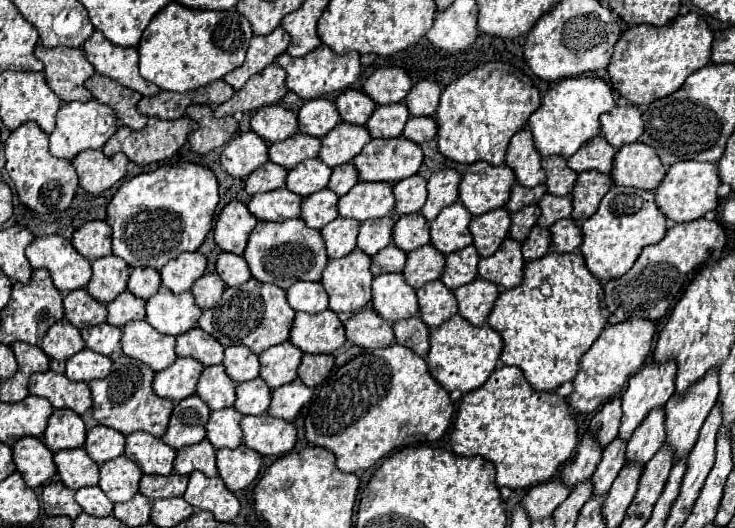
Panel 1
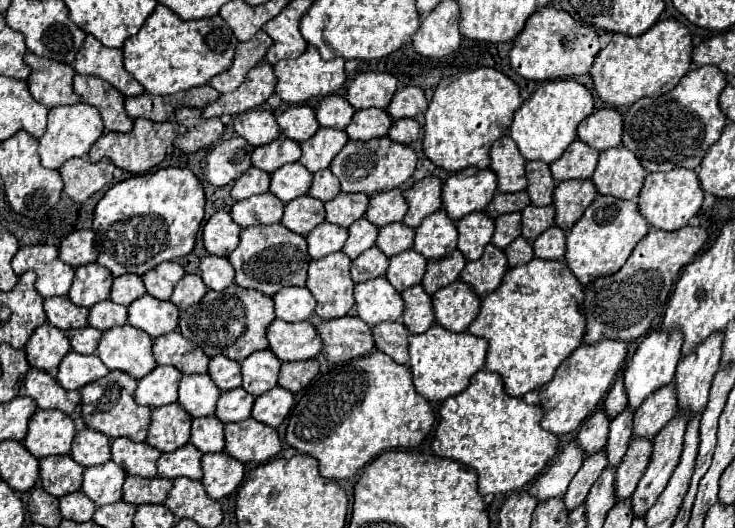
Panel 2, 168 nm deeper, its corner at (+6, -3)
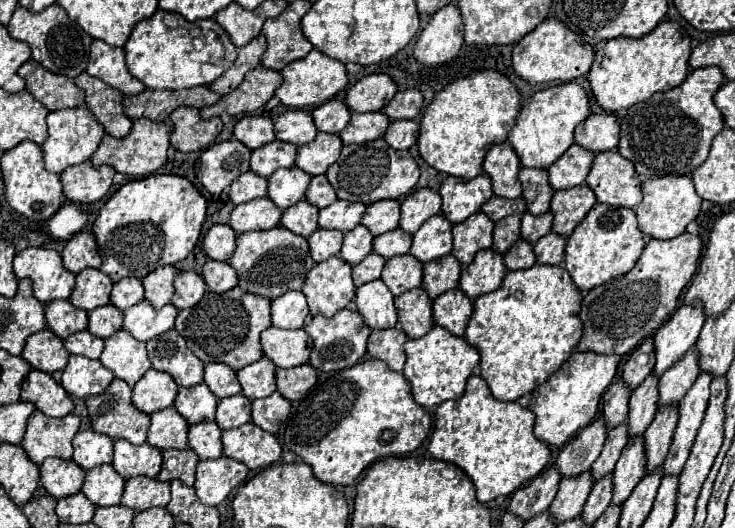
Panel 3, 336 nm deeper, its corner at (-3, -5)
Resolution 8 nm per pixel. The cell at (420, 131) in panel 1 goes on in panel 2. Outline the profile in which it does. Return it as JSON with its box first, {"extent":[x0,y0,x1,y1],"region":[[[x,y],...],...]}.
{"extent":[388,118,420,144],"region":[[[412,118],[394,120],[394,124],[388,130],[388,138],[392,142],[398,142],[398,144],[410,144],[410,142],[414,142],[418,138],[418,134],[420,134],[420,126]]]}

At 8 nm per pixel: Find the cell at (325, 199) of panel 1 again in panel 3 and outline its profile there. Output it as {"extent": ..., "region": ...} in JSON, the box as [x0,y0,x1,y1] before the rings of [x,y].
{"extent":[281,200,319,238],"region":[[[301,200],[301,202],[293,204],[291,208],[287,208],[283,212],[281,226],[291,230],[293,234],[309,238],[319,228],[317,226],[317,216],[319,216],[319,208],[315,208],[307,200]]]}

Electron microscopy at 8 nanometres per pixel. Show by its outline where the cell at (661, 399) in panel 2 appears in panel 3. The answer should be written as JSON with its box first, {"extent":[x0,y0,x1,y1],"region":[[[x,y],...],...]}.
{"extent":[659,352,699,406],"region":[[[687,352],[679,364],[673,364],[659,378],[659,406],[677,406],[687,390],[695,384],[699,370],[695,368],[695,352]]]}

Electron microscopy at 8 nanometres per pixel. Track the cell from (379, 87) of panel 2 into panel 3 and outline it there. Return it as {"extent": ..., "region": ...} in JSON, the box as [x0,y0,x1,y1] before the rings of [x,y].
{"extent":[345,74,397,112],"region":[[[371,74],[353,84],[345,96],[351,112],[383,110],[397,94],[397,84],[387,74]]]}

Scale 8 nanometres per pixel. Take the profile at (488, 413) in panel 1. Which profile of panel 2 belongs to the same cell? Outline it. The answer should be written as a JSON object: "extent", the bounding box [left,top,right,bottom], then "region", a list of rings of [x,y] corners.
{"extent":[430,370,558,496],"region":[[[488,370],[476,372],[464,392],[446,398],[438,414],[440,420],[430,444],[432,452],[474,468],[482,496],[522,490],[558,452],[558,438],[540,426],[542,408],[508,396],[502,378]]]}

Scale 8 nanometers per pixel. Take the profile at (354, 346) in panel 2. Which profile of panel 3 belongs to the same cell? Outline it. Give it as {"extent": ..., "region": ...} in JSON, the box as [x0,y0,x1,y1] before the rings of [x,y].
{"extent":[305,310,371,372],"region":[[[341,310],[335,314],[335,318],[325,316],[313,316],[313,320],[305,326],[307,334],[313,338],[313,354],[311,354],[311,366],[315,366],[321,372],[337,372],[343,368],[349,368],[357,364],[367,354],[367,340],[371,334],[371,328],[363,324],[363,316],[353,310]]]}

